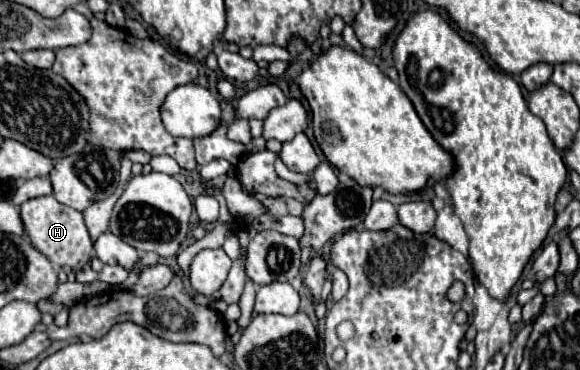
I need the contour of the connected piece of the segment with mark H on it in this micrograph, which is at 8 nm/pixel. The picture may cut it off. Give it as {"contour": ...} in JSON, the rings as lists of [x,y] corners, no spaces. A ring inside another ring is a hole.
{"contour":[[[48,195],[48,197],[30,199],[24,205],[20,205],[20,215],[22,215],[28,237],[32,239],[32,245],[40,253],[44,253],[54,265],[58,267],[68,265],[70,269],[78,271],[88,263],[92,255],[92,241],[90,241],[90,235],[88,235],[88,229],[84,225],[84,217],[80,211],[68,205],[62,205],[54,199],[54,195]]]}

